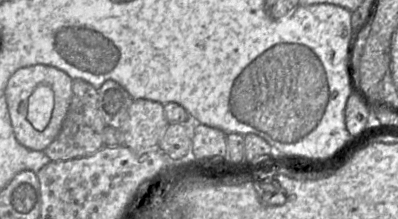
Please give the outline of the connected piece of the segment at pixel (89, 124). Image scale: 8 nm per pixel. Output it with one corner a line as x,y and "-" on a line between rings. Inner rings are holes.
73,79
73,97
62,124
60,133
54,141
46,147
44,152
51,161
63,161
86,157
94,154
104,146
103,133
106,127
98,108
98,90
87,81

